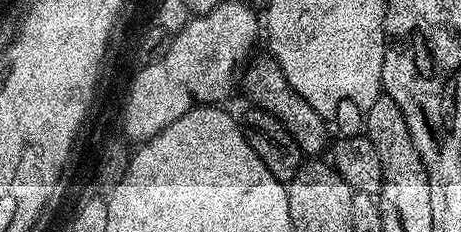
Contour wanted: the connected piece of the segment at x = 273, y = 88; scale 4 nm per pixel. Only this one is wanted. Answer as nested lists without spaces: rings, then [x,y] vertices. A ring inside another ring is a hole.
[[[265,56],[261,62],[255,62],[253,61],[242,74],[242,86],[244,82],[244,90],[248,93],[249,100],[252,101],[249,103],[253,107],[274,115],[284,125],[286,132],[294,136],[294,140],[300,146],[301,155],[320,156],[324,149],[325,153],[330,146],[330,141],[328,142],[330,126],[326,119],[318,116],[318,112],[314,112],[314,108],[310,108],[310,104],[306,104],[306,100],[302,100],[302,96],[298,96],[294,88],[290,88],[290,80],[286,80],[282,68],[276,61]]]

